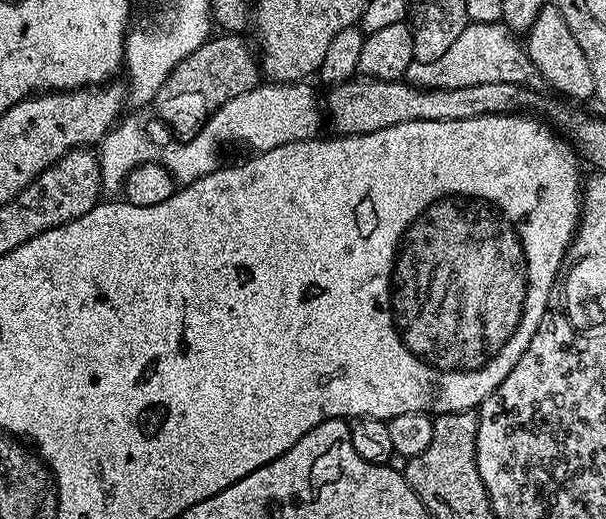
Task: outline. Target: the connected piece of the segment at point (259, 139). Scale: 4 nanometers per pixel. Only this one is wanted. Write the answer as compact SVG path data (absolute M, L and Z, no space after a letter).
M307 82L260 83L258 89L245 94L237 94L237 98L229 98L225 106L218 108L205 122L200 130L202 136L215 136L218 147L227 144L248 144L251 150L263 152L269 147L267 136L275 136L278 132L287 132L281 136L282 143L314 140L320 135L315 124L324 123L325 116L321 111L321 100Z

